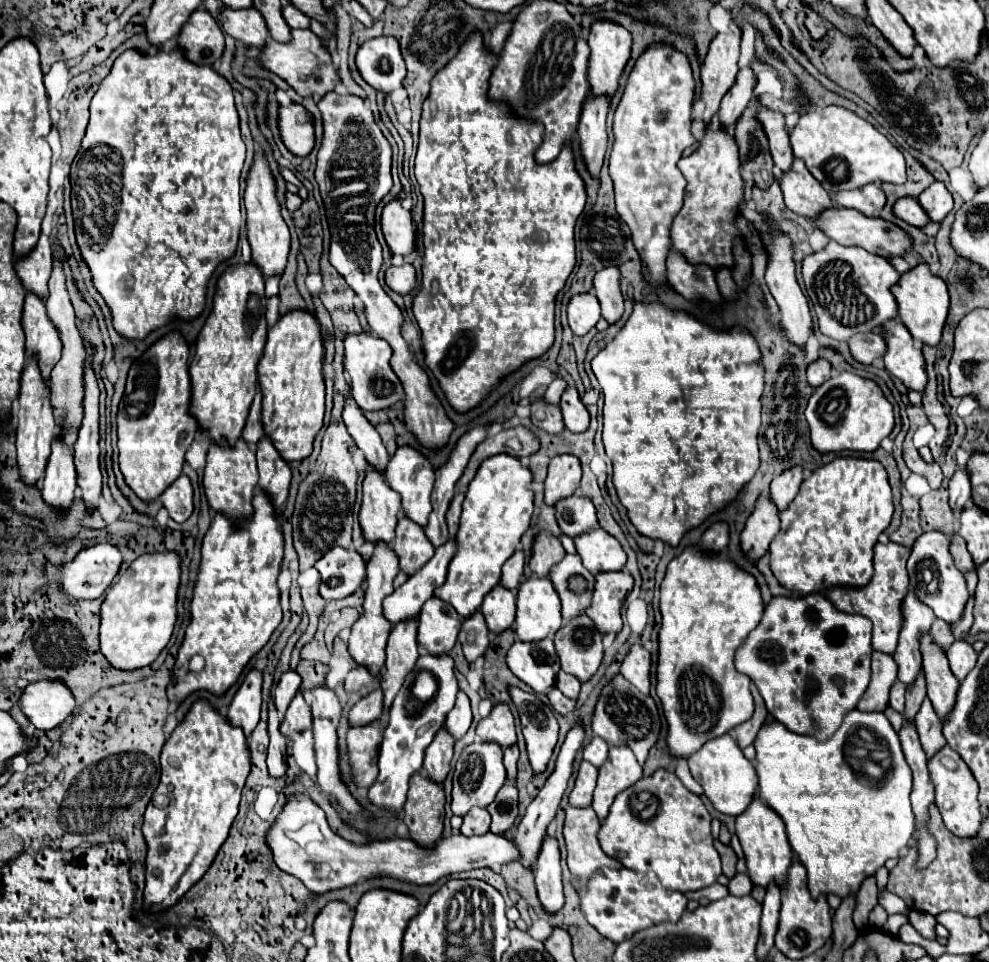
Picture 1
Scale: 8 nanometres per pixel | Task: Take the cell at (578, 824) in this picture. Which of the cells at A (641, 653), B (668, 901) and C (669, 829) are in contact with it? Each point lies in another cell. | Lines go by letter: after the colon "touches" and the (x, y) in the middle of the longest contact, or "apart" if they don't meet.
A: apart
B: touches (601, 868)
C: touches (603, 850)

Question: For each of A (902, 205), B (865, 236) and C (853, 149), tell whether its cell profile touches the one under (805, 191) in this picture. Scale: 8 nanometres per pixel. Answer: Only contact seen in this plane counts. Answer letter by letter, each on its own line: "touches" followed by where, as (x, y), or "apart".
A: apart
B: touches (822, 211)
C: touches (813, 176)

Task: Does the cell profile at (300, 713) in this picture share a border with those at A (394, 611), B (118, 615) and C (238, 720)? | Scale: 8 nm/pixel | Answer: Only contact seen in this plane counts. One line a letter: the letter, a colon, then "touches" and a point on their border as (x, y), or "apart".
A: apart
B: apart
C: apart

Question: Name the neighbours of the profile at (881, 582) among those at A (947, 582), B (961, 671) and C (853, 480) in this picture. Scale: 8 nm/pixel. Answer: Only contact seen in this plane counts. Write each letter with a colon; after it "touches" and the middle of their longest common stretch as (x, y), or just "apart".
A: touches (907, 570)
B: apart
C: touches (859, 586)

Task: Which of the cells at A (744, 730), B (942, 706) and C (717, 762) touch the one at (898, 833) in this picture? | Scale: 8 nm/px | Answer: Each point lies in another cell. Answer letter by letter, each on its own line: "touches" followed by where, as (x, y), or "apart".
A: touches (757, 732)
B: apart
C: touches (757, 777)

